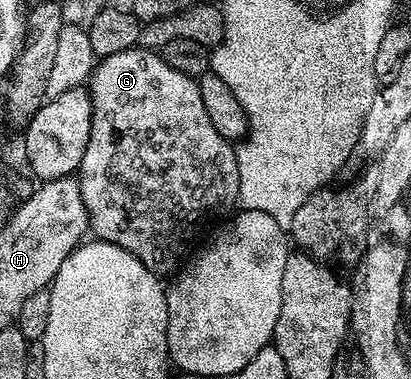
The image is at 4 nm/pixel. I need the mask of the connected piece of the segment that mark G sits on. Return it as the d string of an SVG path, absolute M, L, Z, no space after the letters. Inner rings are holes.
M135 45L120 53L101 56L88 80L88 90L92 101L92 133L88 141L88 149L84 149L84 157L82 164L78 166L76 178L79 183L79 197L83 199L90 218L90 231L98 234L95 236L101 242L120 245L120 249L128 249L128 253L132 253L132 257L136 257L136 261L140 261L140 265L147 267L152 274L166 277L170 270L173 272L179 266L178 258L185 253L186 242L209 219L216 218L221 211L230 213L235 210L240 193L238 153L235 144L231 140L220 137L220 133L216 133L212 120L204 110L204 101L200 97L197 78L180 73L180 69L172 69L172 65L168 65L168 61L162 58L157 50Z

